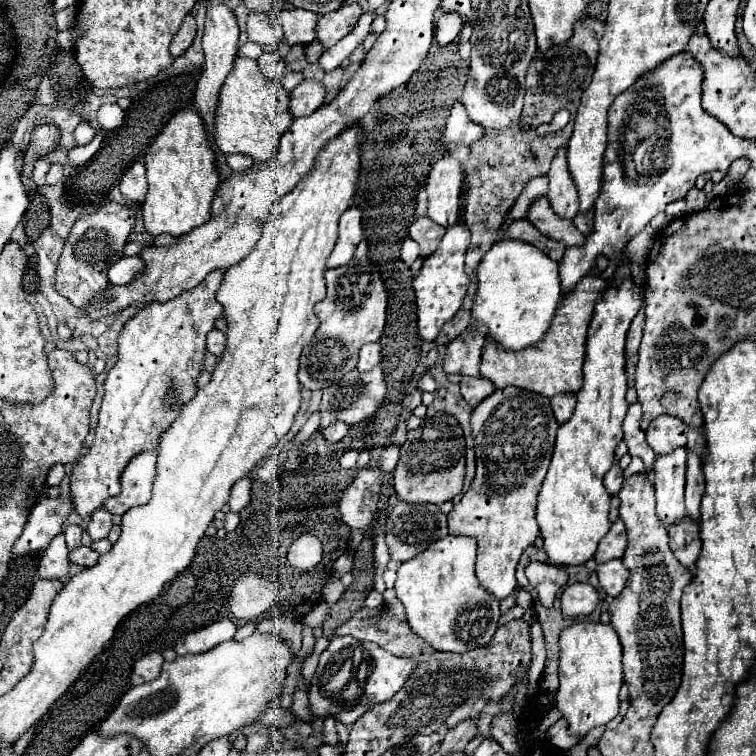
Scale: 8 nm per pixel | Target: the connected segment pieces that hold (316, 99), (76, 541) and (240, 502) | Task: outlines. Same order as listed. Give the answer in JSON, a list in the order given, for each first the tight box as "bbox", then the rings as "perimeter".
[{"bbox":[290,81,326,119],"perimeter":[[[302,81],[290,93],[290,113],[294,119],[312,115],[320,105],[324,105],[326,87],[320,81]]]},{"bbox":[64,525,82,551],"perimeter":[[[68,525],[64,529],[64,535],[66,535],[66,545],[68,545],[70,551],[80,547],[80,537],[82,537],[82,527],[80,525]]]},{"bbox":[228,477,250,511],"perimeter":[[[244,477],[240,479],[238,483],[234,483],[232,487],[232,495],[230,495],[230,501],[228,501],[228,507],[230,511],[240,511],[248,501],[250,501],[250,479]]]}]

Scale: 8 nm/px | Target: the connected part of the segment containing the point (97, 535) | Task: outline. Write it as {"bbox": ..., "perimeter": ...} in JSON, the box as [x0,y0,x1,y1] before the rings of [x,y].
{"bbox":[88,509,112,541],"perimeter":[[[98,509],[92,513],[92,521],[88,525],[88,535],[92,541],[98,541],[98,539],[104,539],[108,537],[108,531],[112,529],[112,515],[106,515],[106,511]]]}

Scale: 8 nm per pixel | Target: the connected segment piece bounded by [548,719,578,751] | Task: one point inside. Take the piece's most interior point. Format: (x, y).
(557, 733)

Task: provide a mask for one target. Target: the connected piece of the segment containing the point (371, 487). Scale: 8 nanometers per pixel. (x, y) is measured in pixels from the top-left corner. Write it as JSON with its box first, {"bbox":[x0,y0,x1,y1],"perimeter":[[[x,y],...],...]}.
{"bbox":[340,469,382,529],"perimeter":[[[360,469],[340,499],[342,521],[350,529],[366,529],[374,515],[382,489],[382,469]]]}

